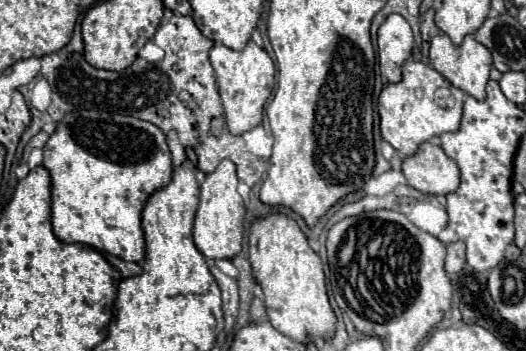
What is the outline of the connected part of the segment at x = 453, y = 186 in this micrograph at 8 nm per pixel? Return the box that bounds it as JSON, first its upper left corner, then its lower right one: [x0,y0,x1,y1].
[402,144,460,194]

